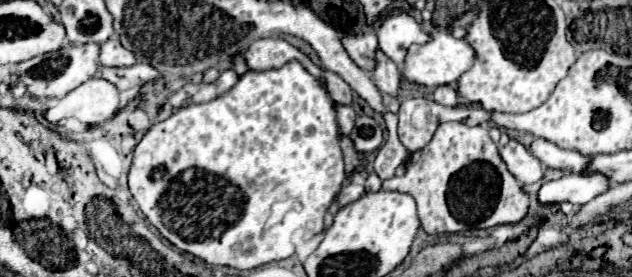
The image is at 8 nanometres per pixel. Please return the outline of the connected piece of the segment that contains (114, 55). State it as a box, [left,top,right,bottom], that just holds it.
[100,38,136,66]

